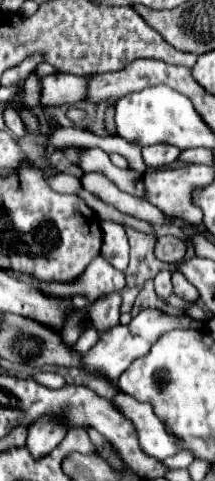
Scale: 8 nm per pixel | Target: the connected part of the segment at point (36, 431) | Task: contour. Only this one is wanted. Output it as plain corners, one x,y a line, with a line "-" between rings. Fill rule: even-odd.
39,419
29,427
29,437
27,437
27,447
35,459
41,455
51,453
61,439
65,437
65,427
61,423
53,423
53,419

